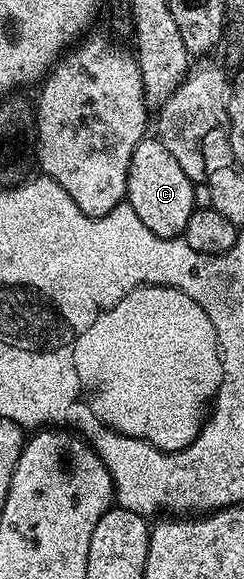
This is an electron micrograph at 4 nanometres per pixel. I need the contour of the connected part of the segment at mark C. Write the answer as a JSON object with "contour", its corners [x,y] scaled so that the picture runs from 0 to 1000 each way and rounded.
{"contour":[[[598,235],[549,256],[549,269],[525,292],[520,354],[566,366],[566,380],[631,401],[631,408],[668,411],[734,411],[762,394],[762,380],[779,380],[787,364],[803,361],[795,349],[795,316],[746,297],[730,276],[697,269],[697,256],[656,245],[652,237]]]}

